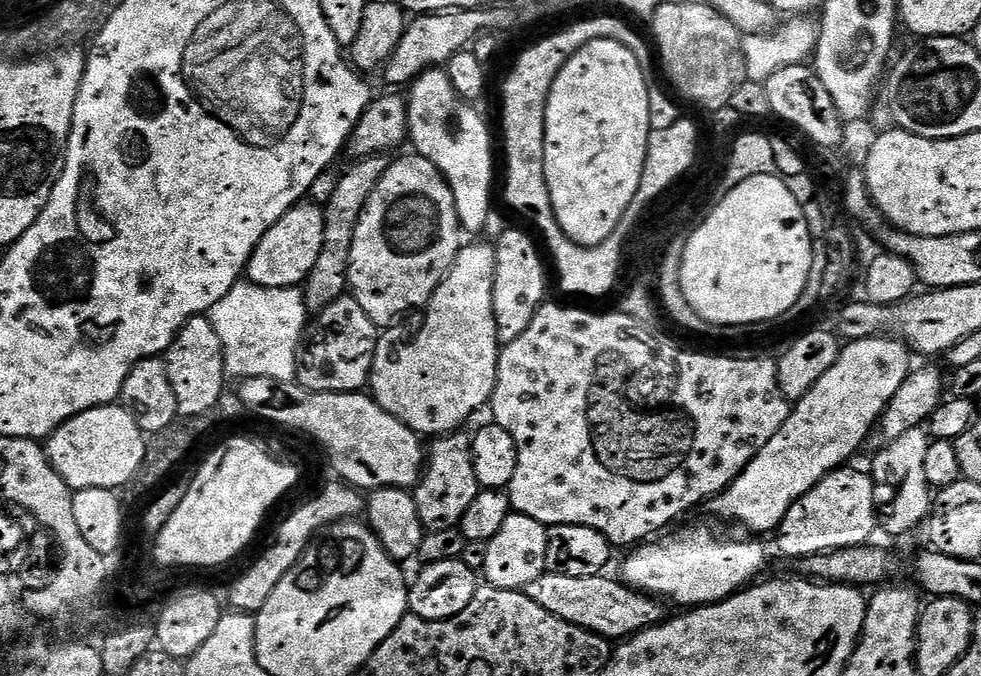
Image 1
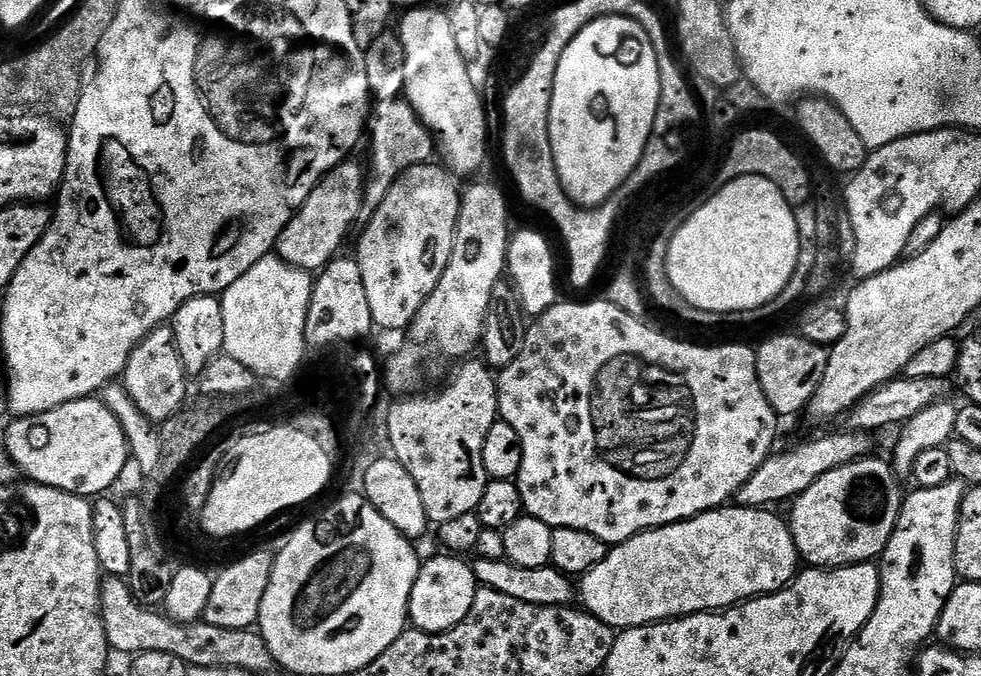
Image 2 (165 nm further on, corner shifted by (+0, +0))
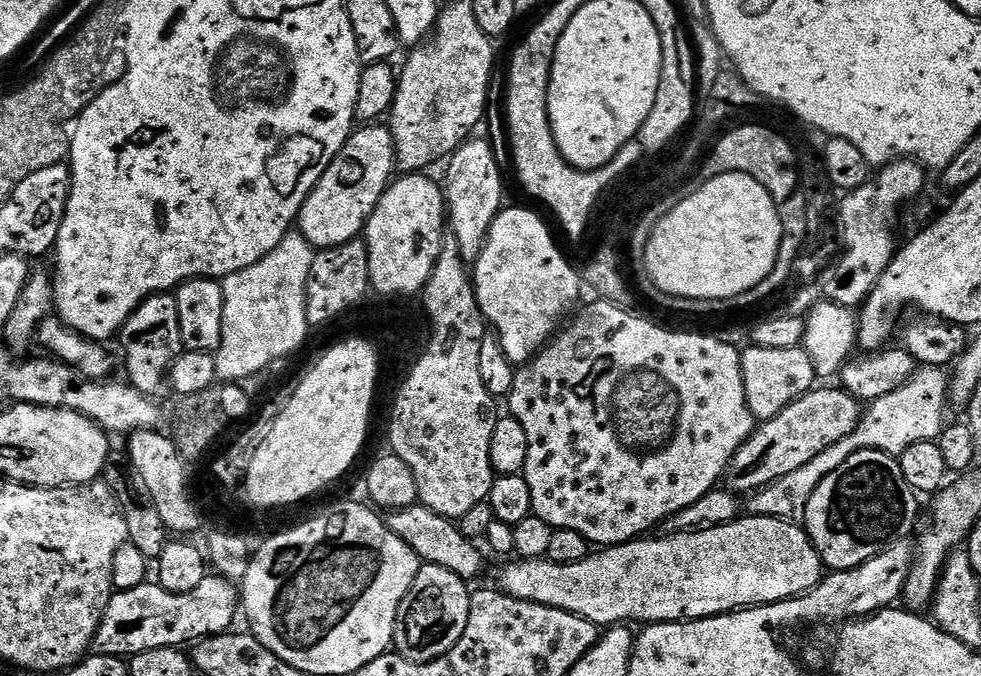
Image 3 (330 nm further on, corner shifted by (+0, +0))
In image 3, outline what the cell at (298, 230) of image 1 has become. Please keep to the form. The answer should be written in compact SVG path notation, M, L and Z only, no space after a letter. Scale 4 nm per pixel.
M357 127L306 198L298 217L300 235L316 250L342 246L342 242L357 239L365 231L382 194L392 183L395 168L394 142L387 127Z

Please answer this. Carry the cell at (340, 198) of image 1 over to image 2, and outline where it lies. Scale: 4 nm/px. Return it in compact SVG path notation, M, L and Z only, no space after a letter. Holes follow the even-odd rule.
M381 100L375 105L370 116L370 135L368 140L368 164L364 178L362 206L358 210L356 228L363 230L374 218L378 206L390 194L397 180L414 166L427 164L434 156L434 137L418 118L407 100ZM372 132L372 137L371 136ZM369 139L369 140L368 140Z

